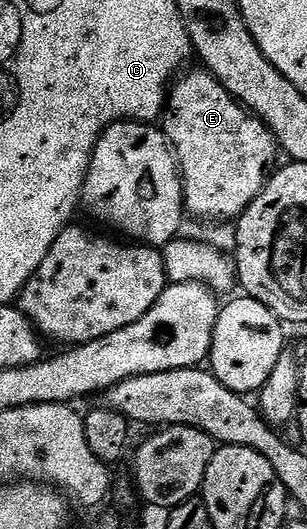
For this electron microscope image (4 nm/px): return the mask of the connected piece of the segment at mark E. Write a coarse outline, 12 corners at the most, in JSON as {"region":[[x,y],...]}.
{"region":[[214,75],[170,86],[161,128],[186,212],[235,219],[275,137]]}

